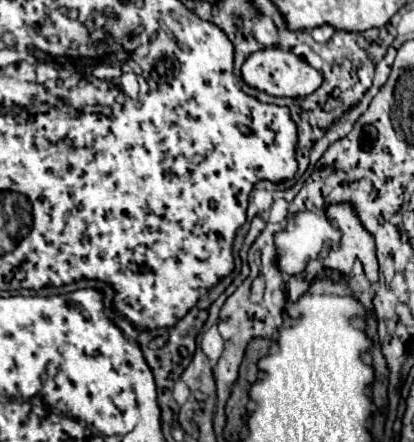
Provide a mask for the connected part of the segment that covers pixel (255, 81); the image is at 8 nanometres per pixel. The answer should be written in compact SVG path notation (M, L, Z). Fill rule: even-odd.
M275 47L262 48L257 52L253 52L245 60L241 72L243 72L243 80L249 86L253 86L257 90L263 90L263 92L267 92L271 96L289 96L289 98L307 96L307 94L315 92L321 86L321 82L323 82L321 72L317 72L315 68L311 68L303 58L295 56L289 50Z

